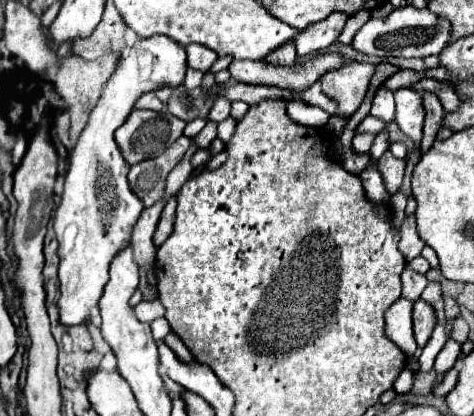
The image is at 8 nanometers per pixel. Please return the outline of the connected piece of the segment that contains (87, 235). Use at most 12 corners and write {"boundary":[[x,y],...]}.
{"boundary":[[139,40],[69,154],[53,218],[59,320],[85,324],[141,202],[113,132],[183,84],[185,50]]}

